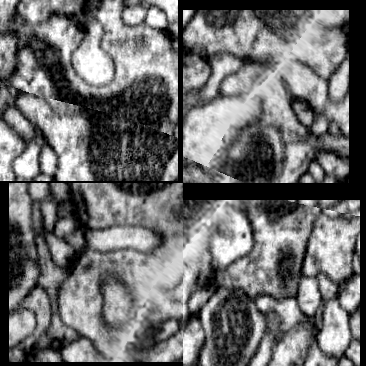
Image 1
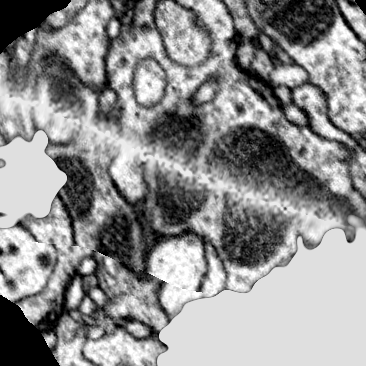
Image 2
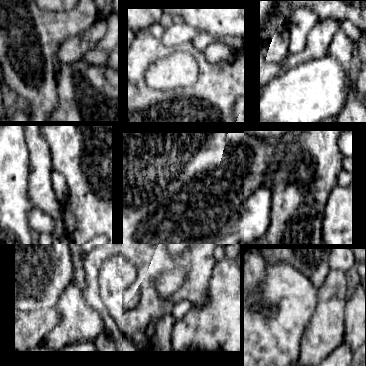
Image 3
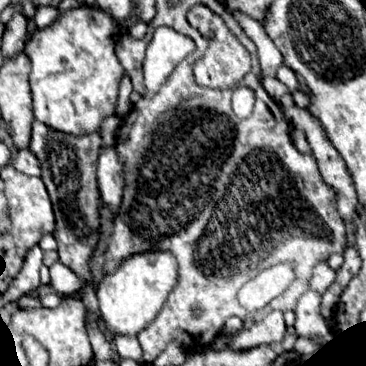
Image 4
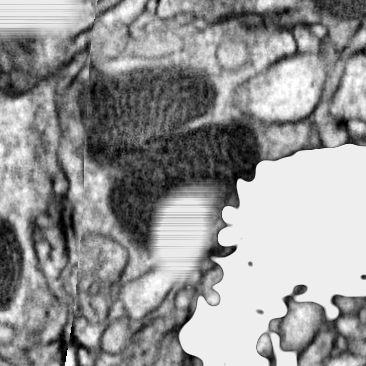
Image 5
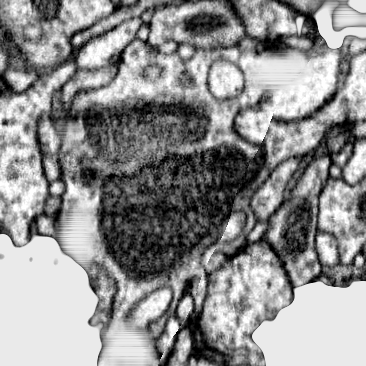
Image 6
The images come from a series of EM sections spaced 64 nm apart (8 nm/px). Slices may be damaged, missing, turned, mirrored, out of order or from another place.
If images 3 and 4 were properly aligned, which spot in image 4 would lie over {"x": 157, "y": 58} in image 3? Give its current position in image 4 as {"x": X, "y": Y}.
{"x": 283, "y": 297}

